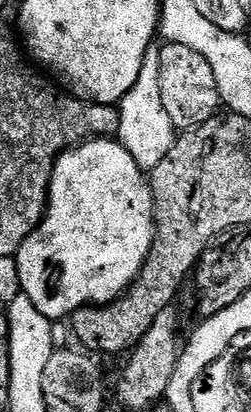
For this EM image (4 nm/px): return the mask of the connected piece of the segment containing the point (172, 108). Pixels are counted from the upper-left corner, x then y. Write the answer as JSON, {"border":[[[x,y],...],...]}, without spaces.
{"border":[[[178,43],[163,44],[158,49],[160,55],[160,100],[164,102],[164,111],[172,119],[175,130],[195,129],[208,119],[219,116],[222,96],[216,87],[216,74],[200,51]]]}

